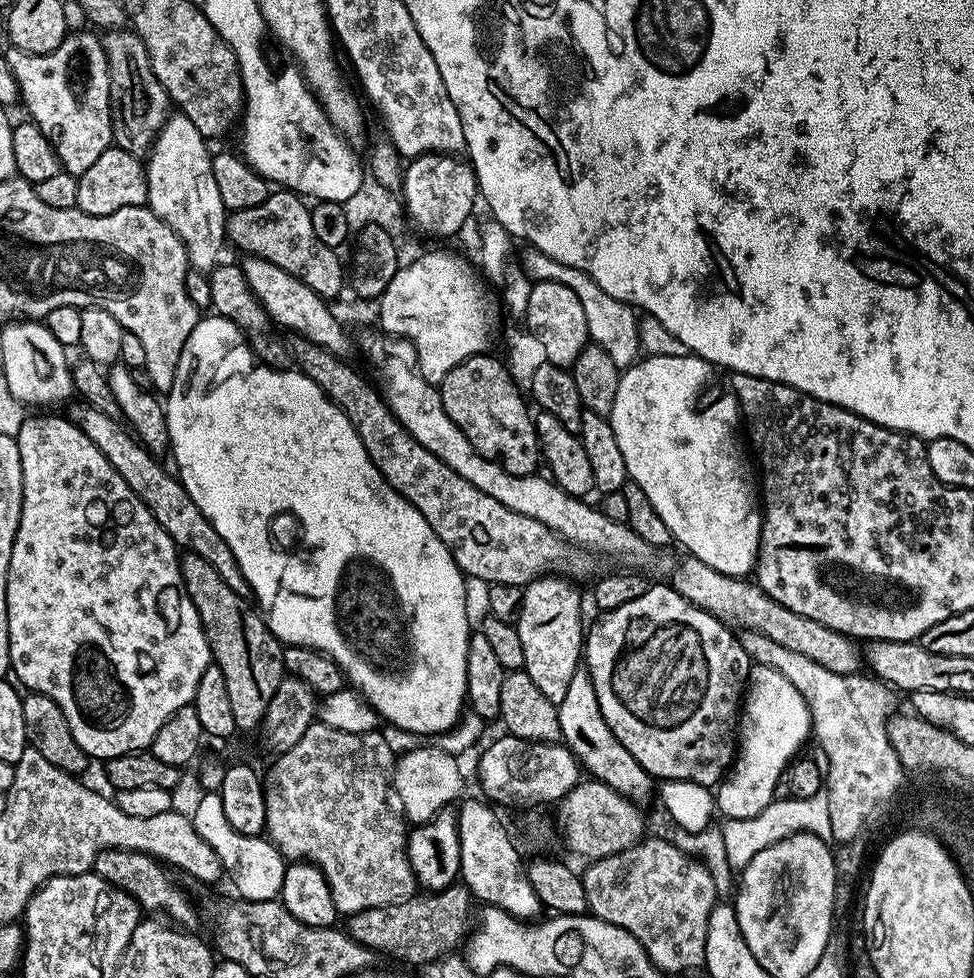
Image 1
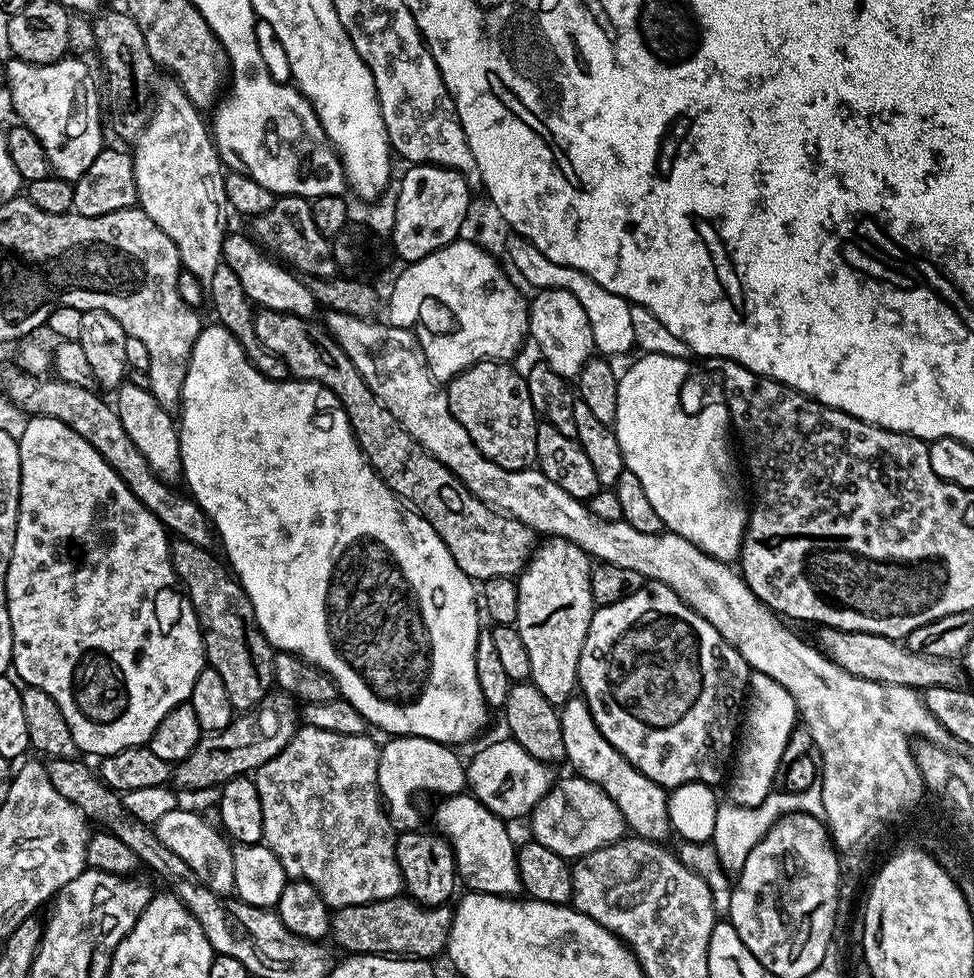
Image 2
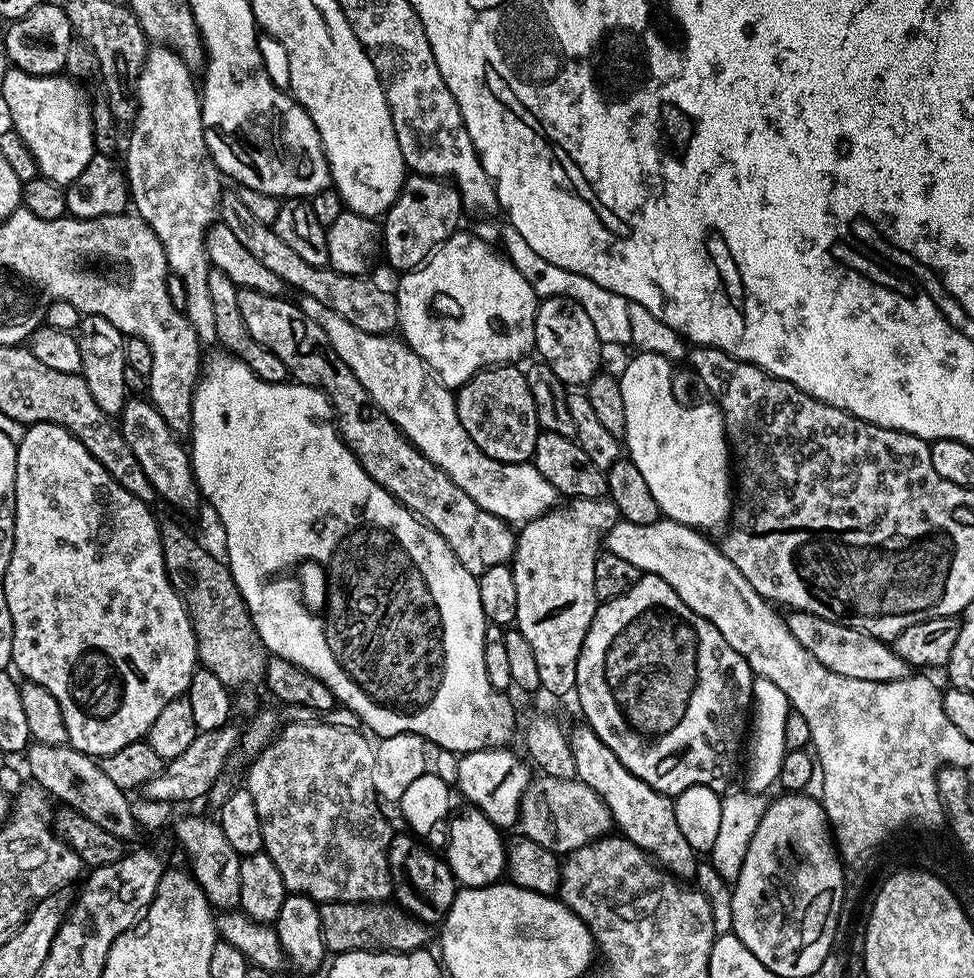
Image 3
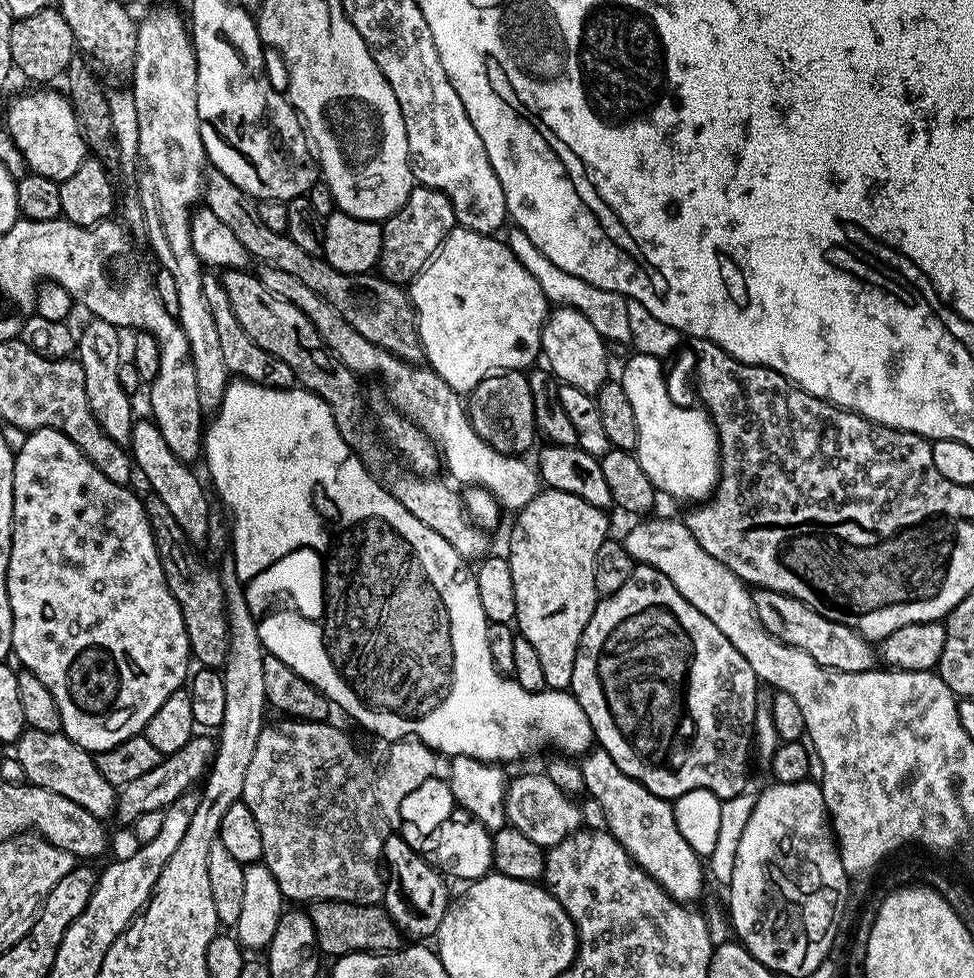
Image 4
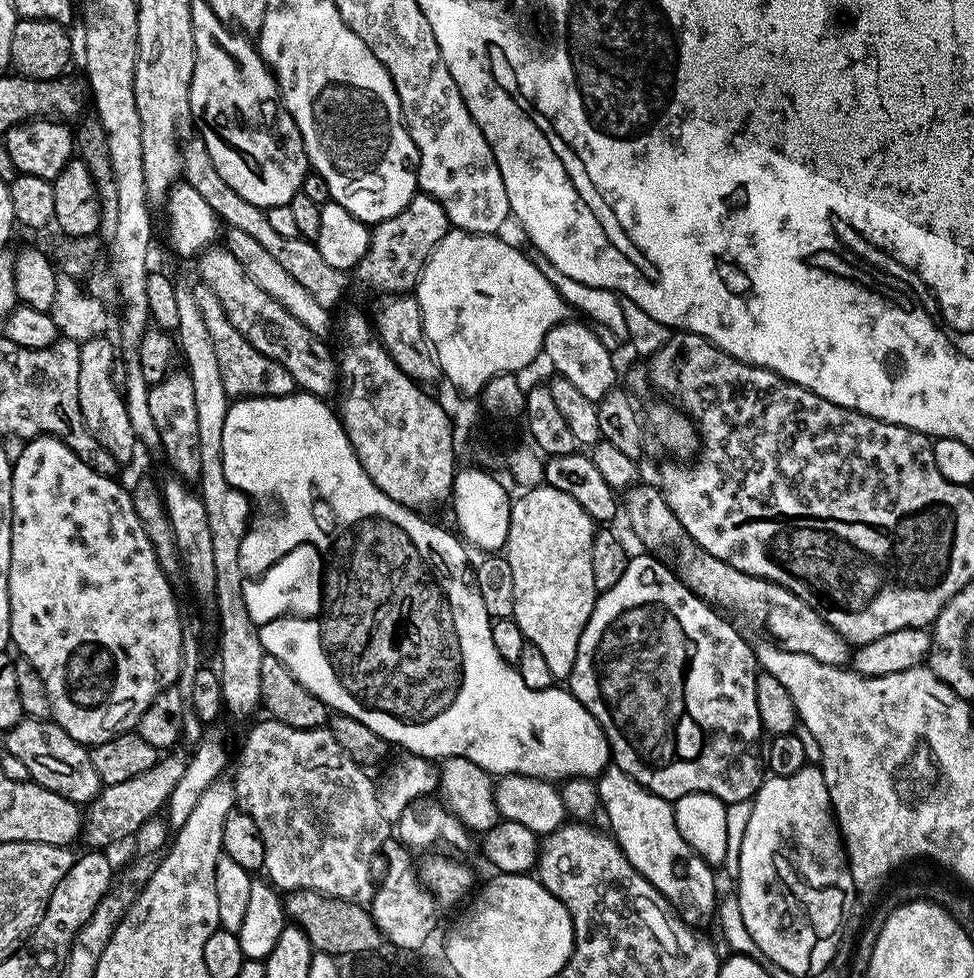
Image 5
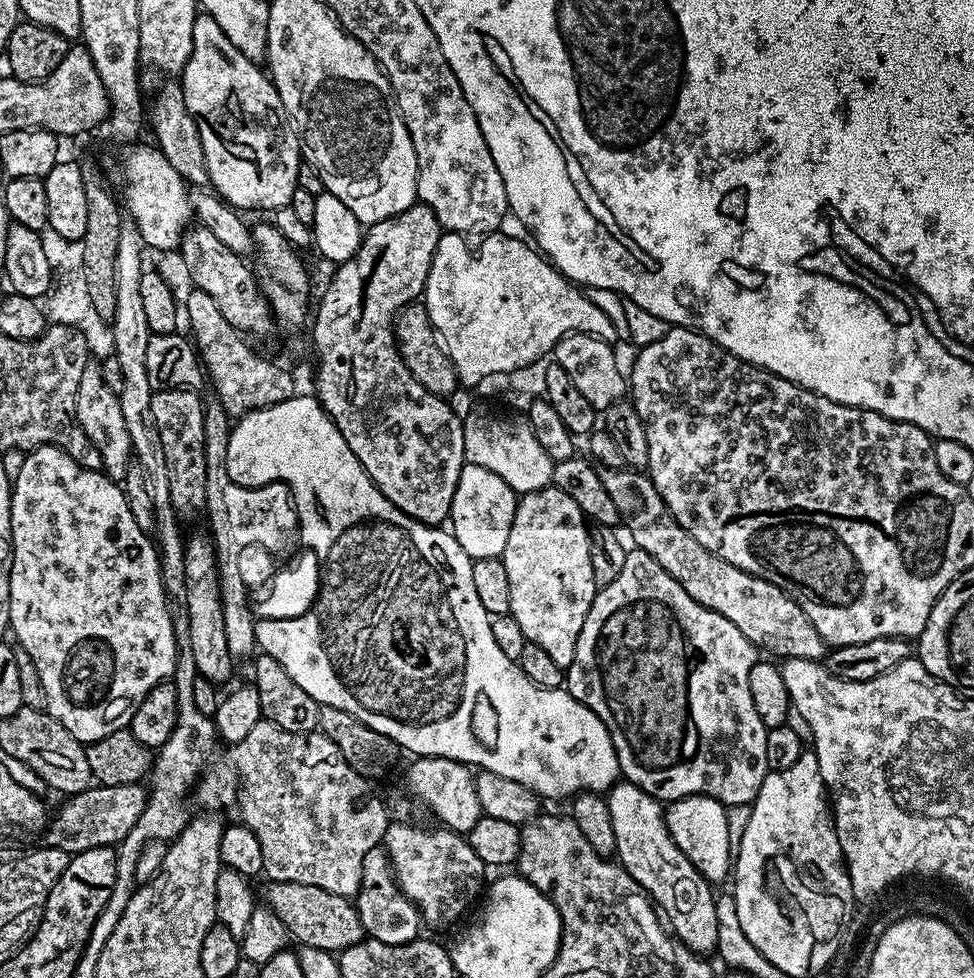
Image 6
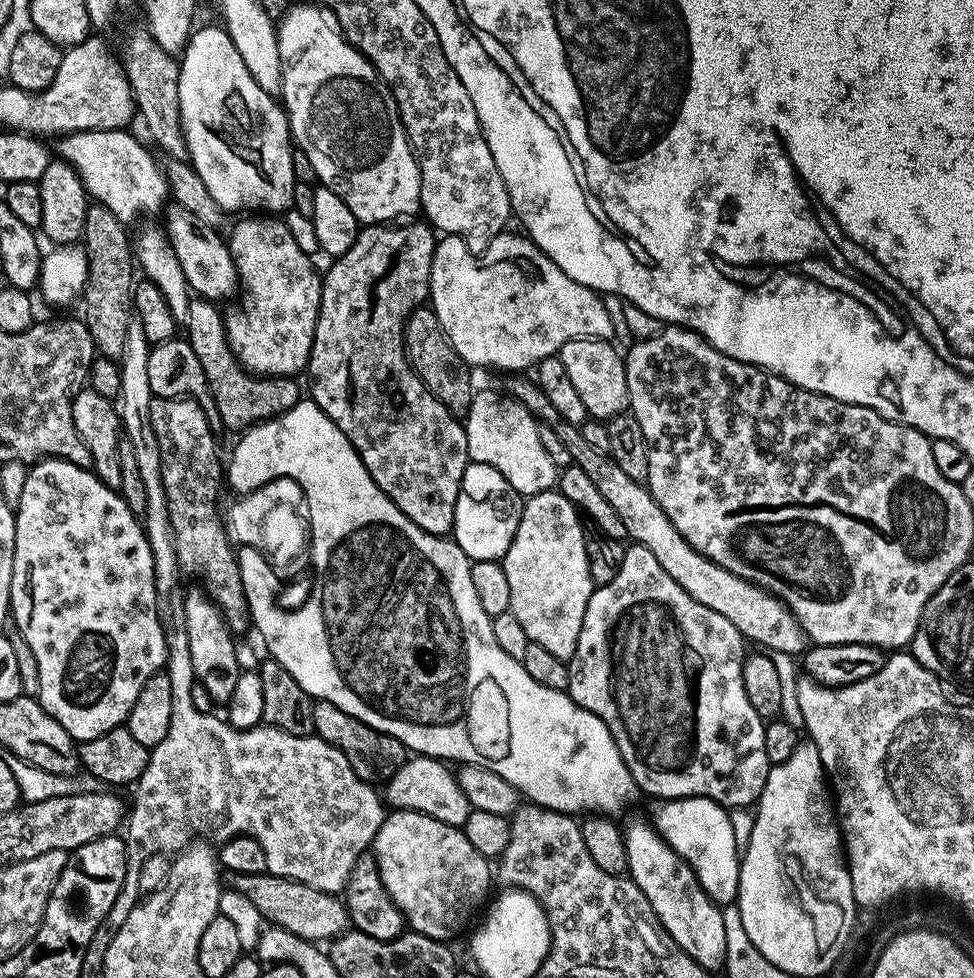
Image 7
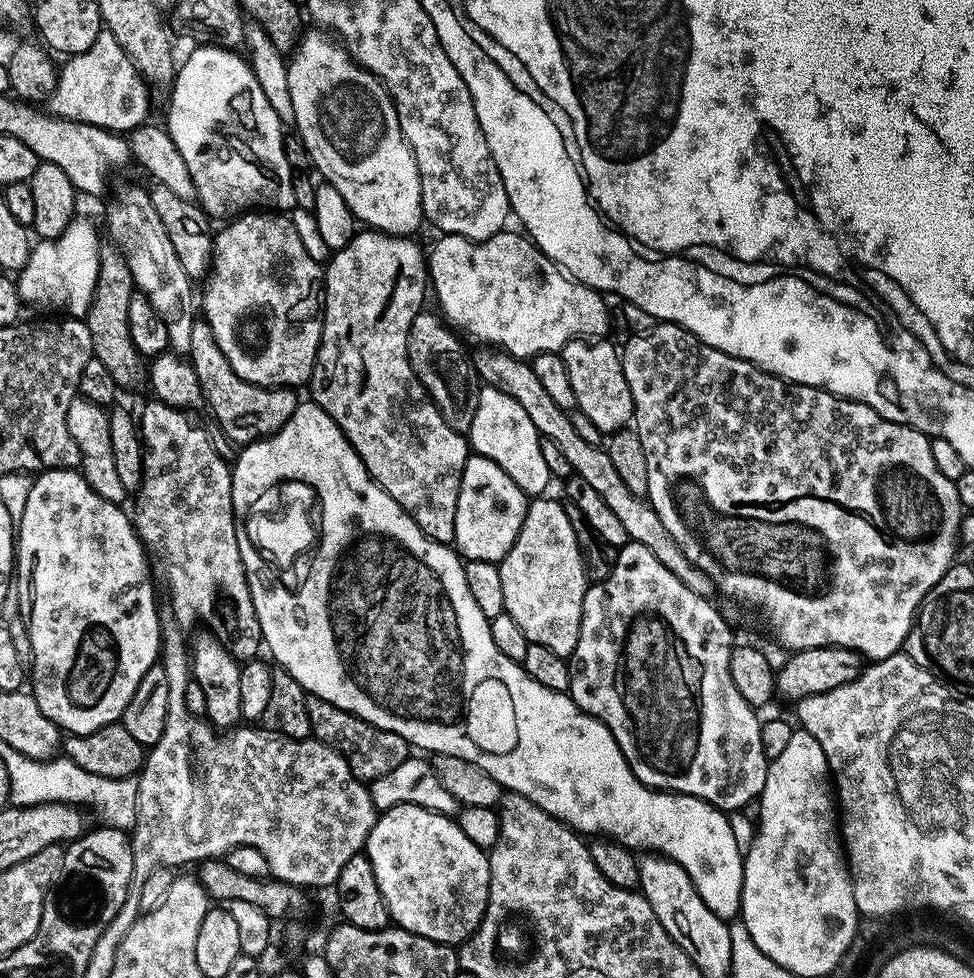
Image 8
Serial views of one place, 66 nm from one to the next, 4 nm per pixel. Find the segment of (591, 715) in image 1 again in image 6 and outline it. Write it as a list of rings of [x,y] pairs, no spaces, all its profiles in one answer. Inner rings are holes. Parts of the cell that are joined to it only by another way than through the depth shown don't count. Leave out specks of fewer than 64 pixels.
[[[627,782],[613,784],[606,793],[606,799],[617,843],[615,859],[628,871],[630,878],[634,878],[634,882],[638,882],[638,886],[648,893],[653,905],[666,917],[667,927],[679,943],[697,954],[715,953],[718,915],[715,913],[717,897],[712,894],[713,885],[694,866],[694,862],[678,850],[664,821],[665,805],[655,796],[646,794],[646,790],[638,785]]]

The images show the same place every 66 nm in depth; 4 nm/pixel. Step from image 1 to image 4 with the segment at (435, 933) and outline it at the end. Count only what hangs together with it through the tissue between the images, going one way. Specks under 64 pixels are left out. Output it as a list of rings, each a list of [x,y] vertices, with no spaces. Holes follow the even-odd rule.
[[[317,900],[307,909],[307,913],[314,922],[316,943],[325,957],[339,958],[355,952],[394,952],[401,947],[400,928],[380,904],[351,904],[345,900]]]

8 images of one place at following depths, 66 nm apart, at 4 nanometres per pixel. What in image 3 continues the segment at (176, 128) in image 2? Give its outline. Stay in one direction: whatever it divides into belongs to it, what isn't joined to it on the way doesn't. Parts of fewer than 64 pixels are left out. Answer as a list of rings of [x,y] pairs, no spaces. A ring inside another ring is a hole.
[[[163,46],[149,47],[148,56],[144,60],[144,69],[136,83],[136,95],[134,99],[138,102],[138,110],[136,111],[136,118],[130,125],[132,133],[128,136],[128,153],[122,159],[122,167],[128,178],[128,194],[130,197],[131,207],[134,209],[135,215],[144,219],[146,226],[150,226],[150,230],[154,230],[154,234],[162,246],[166,250],[166,258],[168,259],[168,267],[171,275],[177,276],[182,280],[186,290],[186,302],[182,307],[185,316],[188,317],[190,326],[194,326],[196,336],[199,338],[201,345],[208,346],[208,344],[215,345],[217,343],[216,331],[214,330],[214,302],[210,302],[210,280],[208,278],[208,269],[210,267],[208,262],[208,229],[218,220],[218,209],[220,207],[220,198],[222,195],[222,187],[220,188],[220,180],[222,181],[222,173],[217,168],[216,163],[213,162],[212,156],[208,152],[206,146],[206,138],[204,137],[204,127],[202,126],[202,114],[200,113],[200,97],[201,93],[198,91],[198,84],[192,81],[194,76],[193,69],[189,68],[186,62],[182,62],[182,58],[177,52],[173,52],[170,48]]]

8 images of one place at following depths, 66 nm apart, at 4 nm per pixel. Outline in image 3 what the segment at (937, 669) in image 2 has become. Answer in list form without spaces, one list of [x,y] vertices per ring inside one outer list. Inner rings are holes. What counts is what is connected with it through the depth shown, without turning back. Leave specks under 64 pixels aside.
[[[789,611],[786,623],[790,634],[798,638],[798,642],[826,670],[834,670],[834,674],[842,674],[846,678],[858,678],[866,682],[894,682],[910,675],[910,666],[892,648],[891,643],[885,642],[878,636],[871,636],[857,628],[839,624],[830,618],[818,618],[818,614],[809,612]]]

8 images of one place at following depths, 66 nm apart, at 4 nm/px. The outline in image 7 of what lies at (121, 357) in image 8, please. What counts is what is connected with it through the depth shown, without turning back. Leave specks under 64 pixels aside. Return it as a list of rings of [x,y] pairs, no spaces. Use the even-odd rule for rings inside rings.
[[[89,203],[82,237],[84,254],[88,257],[88,281],[82,293],[82,319],[90,330],[99,355],[109,356],[114,361],[119,361],[126,346],[126,330],[134,318],[134,244],[130,236],[128,240],[128,231],[117,216],[106,210],[106,206]]]

